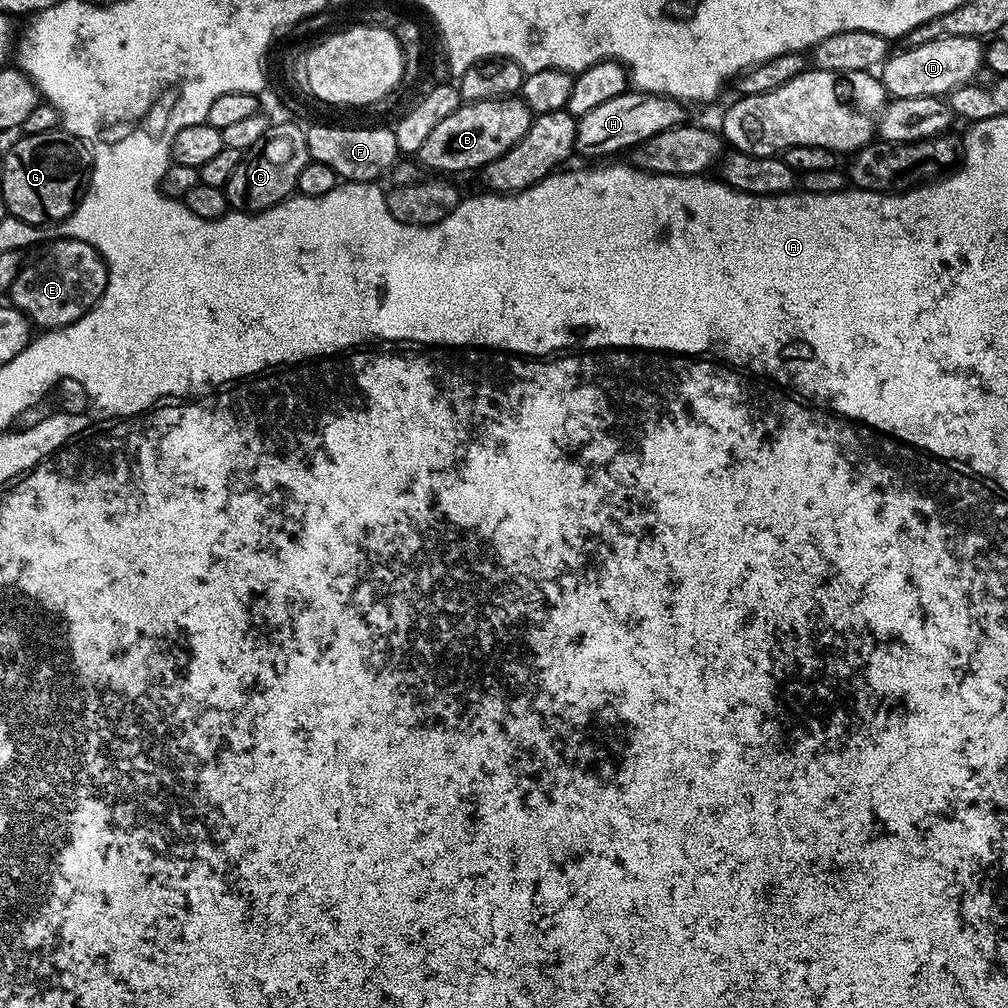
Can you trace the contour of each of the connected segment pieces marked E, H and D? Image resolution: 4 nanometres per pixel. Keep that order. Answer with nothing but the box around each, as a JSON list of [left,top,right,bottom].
[[10,238,108,329],[575,90,685,156],[878,37,985,100]]

